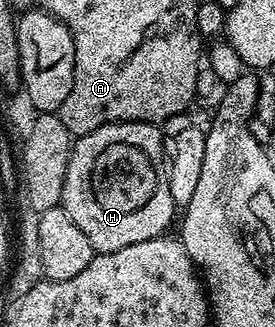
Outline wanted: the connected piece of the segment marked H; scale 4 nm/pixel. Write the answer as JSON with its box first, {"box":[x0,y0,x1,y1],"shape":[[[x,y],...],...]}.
{"box":[60,120,178,253],"shape":[[[121,120],[114,124],[103,124],[98,130],[87,132],[72,145],[72,156],[68,159],[66,178],[62,186],[60,204],[74,218],[74,226],[90,238],[97,253],[117,252],[134,242],[146,242],[155,236],[163,236],[172,224],[172,215],[178,206],[170,198],[168,169],[164,155],[164,137],[155,123],[142,120]]]}

